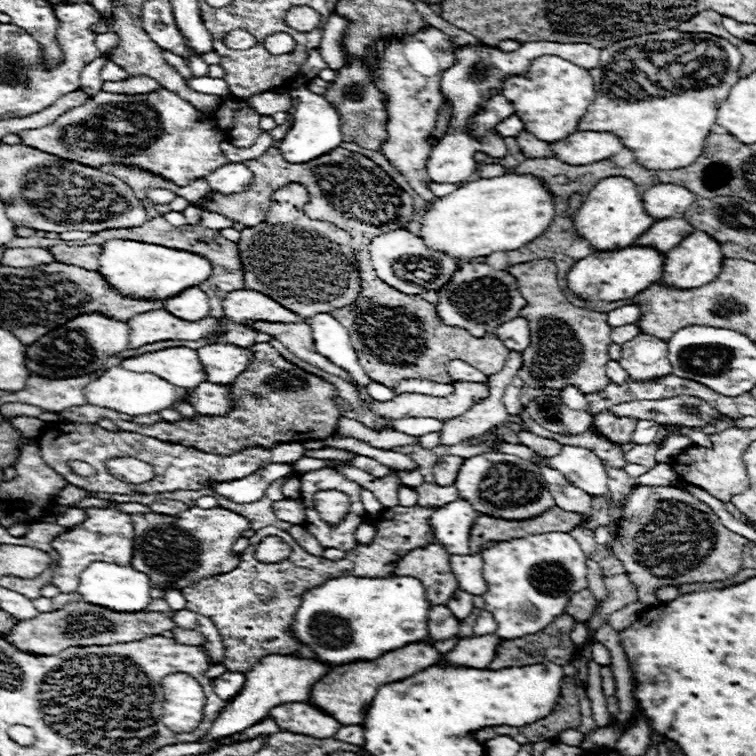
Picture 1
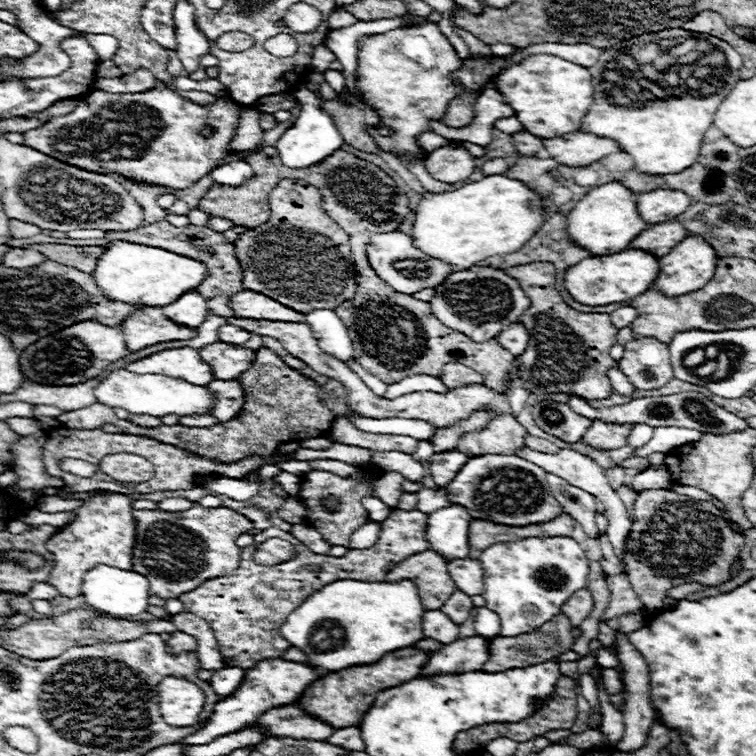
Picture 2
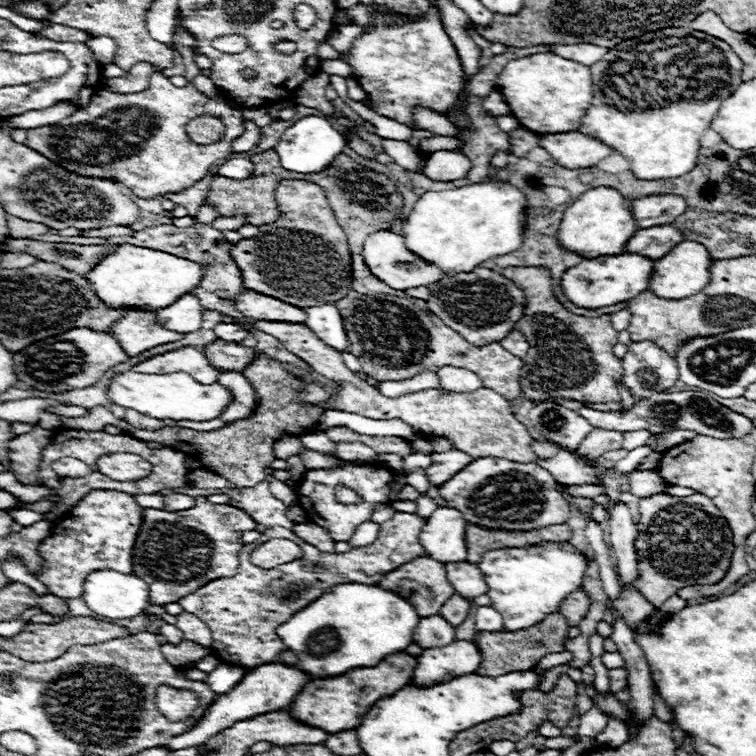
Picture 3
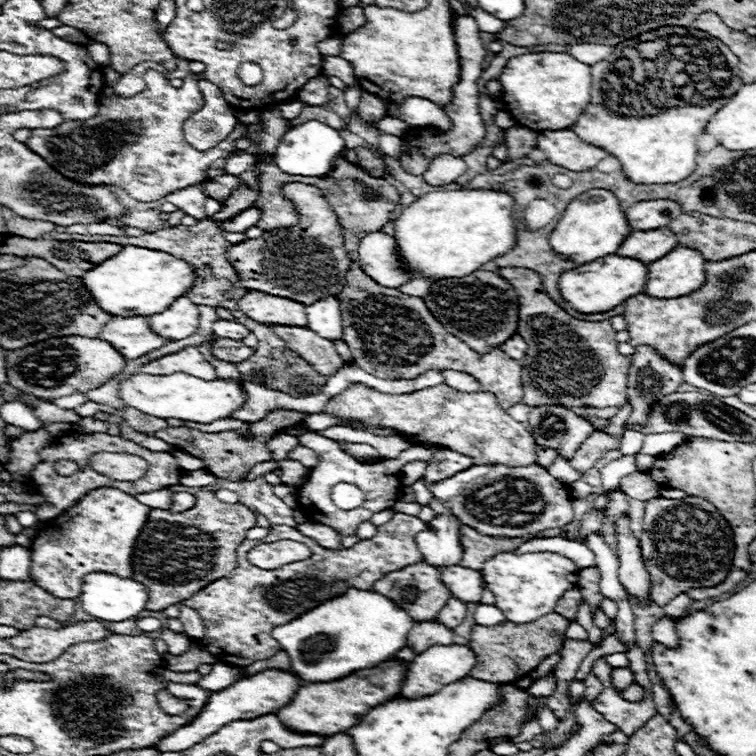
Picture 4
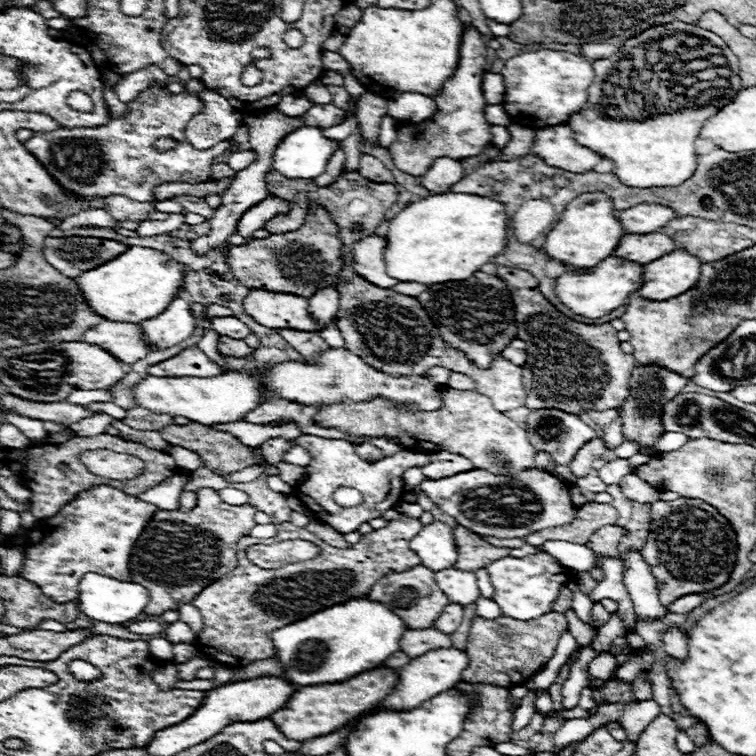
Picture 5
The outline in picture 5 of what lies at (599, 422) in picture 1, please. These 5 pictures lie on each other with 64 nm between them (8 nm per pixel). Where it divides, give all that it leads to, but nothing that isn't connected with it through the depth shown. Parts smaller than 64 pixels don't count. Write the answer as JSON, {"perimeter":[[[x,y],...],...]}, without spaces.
{"perimeter":[[[592,438],[588,444],[584,444],[584,446],[576,452],[572,464],[568,464],[570,472],[572,472],[576,478],[588,476],[588,472],[592,470],[592,462],[594,462],[596,458],[600,458],[604,452],[606,452],[604,440],[602,440],[602,438]]]}

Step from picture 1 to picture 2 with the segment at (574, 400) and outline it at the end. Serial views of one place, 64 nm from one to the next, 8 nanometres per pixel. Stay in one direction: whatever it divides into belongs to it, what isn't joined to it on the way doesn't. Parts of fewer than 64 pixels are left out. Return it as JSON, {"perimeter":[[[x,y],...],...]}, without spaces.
{"perimeter":[[[678,392],[672,396],[652,396],[652,398],[636,398],[628,404],[622,406],[612,406],[612,408],[602,408],[596,410],[592,408],[586,400],[578,396],[570,396],[570,408],[574,412],[580,412],[582,416],[588,416],[590,420],[604,420],[612,424],[648,424],[652,428],[658,426],[680,426],[680,428],[694,428],[704,434],[724,434],[724,432],[740,432],[748,428],[748,422],[718,404],[714,404],[708,396],[700,392]]]}

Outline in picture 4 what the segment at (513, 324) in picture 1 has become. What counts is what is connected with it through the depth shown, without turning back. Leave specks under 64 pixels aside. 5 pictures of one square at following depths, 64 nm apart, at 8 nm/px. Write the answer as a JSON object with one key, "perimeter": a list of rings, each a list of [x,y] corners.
{"perimeter":[[[514,334],[510,340],[506,340],[506,342],[502,344],[502,348],[504,348],[504,352],[508,352],[508,356],[514,356],[518,362],[522,362],[524,356],[526,356],[528,344],[526,344],[518,334]]]}

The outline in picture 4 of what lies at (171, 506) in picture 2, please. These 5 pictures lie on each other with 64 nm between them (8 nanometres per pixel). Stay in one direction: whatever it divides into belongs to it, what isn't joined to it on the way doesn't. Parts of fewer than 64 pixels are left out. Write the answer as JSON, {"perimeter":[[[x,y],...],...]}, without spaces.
{"perimeter":[[[178,492],[174,494],[174,504],[172,504],[172,512],[184,512],[184,510],[190,510],[194,506],[196,498],[194,494],[188,494],[188,492]]]}

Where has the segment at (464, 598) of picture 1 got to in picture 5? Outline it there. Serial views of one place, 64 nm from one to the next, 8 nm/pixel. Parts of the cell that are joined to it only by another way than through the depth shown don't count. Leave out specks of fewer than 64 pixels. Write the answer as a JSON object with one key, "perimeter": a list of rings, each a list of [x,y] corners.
{"perimeter":[[[448,604],[448,608],[444,608],[444,612],[440,614],[440,618],[434,622],[434,626],[440,632],[444,632],[444,634],[452,634],[460,626],[462,616],[464,616],[464,608],[462,606]]]}

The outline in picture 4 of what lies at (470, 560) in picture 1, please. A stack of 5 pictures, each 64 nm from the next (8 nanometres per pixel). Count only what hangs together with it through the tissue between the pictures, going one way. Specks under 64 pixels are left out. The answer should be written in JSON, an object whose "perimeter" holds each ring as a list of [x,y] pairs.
{"perimeter":[[[446,566],[440,572],[440,582],[452,592],[454,598],[460,598],[460,602],[480,602],[480,572],[462,566]]]}

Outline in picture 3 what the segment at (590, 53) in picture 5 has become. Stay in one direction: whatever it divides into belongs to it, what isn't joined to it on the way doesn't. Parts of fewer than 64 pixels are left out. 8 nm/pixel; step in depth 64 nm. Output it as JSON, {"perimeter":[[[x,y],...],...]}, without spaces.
{"perimeter":[[[556,44],[552,52],[564,56],[564,58],[570,58],[570,60],[578,60],[584,66],[592,66],[604,58],[608,48],[602,48],[596,44],[570,44],[570,46],[568,44]]]}

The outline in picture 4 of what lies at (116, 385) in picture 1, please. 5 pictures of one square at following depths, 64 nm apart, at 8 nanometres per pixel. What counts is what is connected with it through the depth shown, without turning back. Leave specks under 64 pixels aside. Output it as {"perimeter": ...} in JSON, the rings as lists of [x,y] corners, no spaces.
{"perimeter":[[[136,374],[124,384],[120,384],[120,396],[122,400],[138,408],[146,414],[158,416],[158,418],[178,418],[188,422],[200,422],[210,424],[214,420],[230,418],[236,408],[242,408],[246,402],[246,392],[240,382],[236,380],[202,380],[196,376],[152,376],[152,374]]]}

